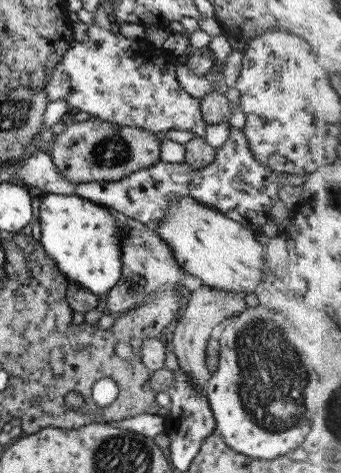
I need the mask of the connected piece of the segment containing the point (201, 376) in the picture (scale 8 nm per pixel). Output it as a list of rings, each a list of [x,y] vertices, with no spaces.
[[[201,284],[198,289],[190,293],[187,308],[180,312],[179,323],[173,331],[173,353],[178,359],[180,368],[186,371],[190,382],[204,394],[204,387],[212,373],[205,361],[208,340],[212,337],[215,327],[221,325],[227,317],[242,312],[250,303],[243,292],[226,292]]]

